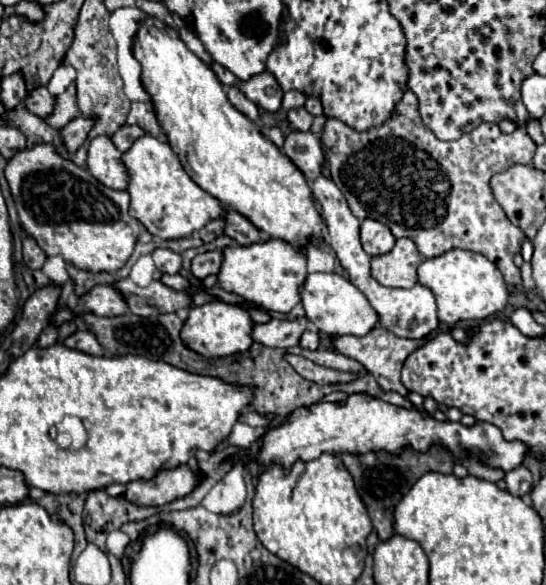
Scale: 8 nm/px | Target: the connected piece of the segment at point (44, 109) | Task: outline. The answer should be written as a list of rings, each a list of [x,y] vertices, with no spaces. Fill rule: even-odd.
[[[36,88],[26,96],[26,108],[28,112],[40,116],[40,118],[48,118],[54,112],[54,96],[48,92],[48,88]]]

